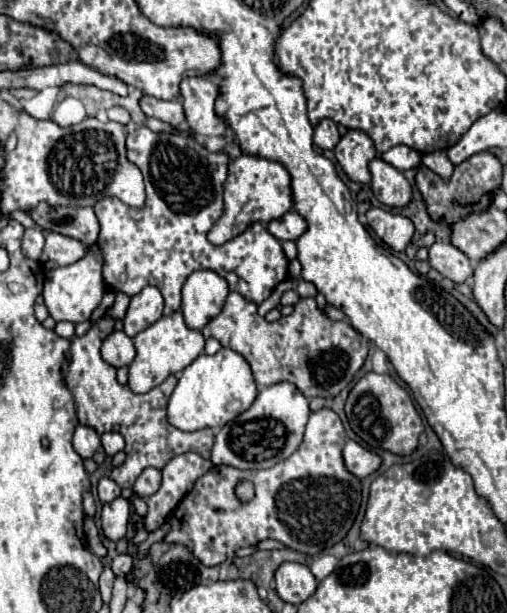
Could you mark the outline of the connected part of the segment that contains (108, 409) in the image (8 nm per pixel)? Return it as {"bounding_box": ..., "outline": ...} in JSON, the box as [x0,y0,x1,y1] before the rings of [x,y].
{"bounding_box":[63,318,213,488],"outline":[[[101,318],[85,336],[75,336],[67,354],[67,366],[63,370],[63,382],[71,390],[81,414],[81,424],[91,426],[95,432],[119,432],[125,438],[127,460],[111,470],[111,478],[121,488],[131,488],[137,476],[153,466],[161,470],[173,456],[183,452],[197,452],[203,458],[211,456],[213,430],[203,428],[197,432],[183,432],[167,422],[167,398],[173,394],[177,380],[169,376],[163,384],[155,386],[147,394],[135,394],[129,386],[121,386],[115,378],[115,368],[101,358],[101,344],[105,336],[113,332],[113,320]]]}

